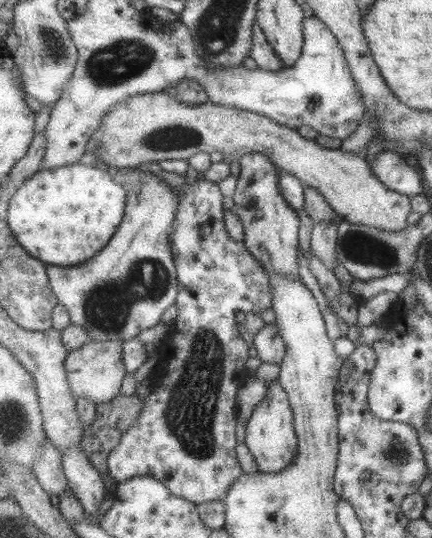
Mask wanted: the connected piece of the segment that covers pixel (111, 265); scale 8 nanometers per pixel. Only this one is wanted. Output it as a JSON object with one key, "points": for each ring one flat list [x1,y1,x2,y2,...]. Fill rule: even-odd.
{"points":[[138,169,119,177,128,190,127,212,123,225,116,231,112,241,91,260,77,266,49,265,48,277,59,305,64,306,72,322,84,326,93,340,111,338,130,340,142,334,143,330,154,328,162,323,162,316,170,306,176,305,180,284,174,248,171,242,174,234,176,214,180,206,178,191,166,184,166,180,148,171]]}

